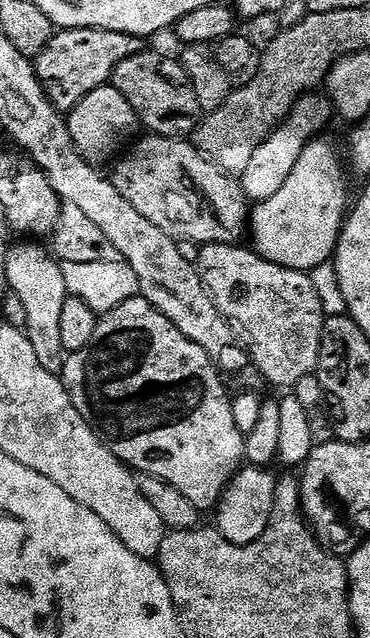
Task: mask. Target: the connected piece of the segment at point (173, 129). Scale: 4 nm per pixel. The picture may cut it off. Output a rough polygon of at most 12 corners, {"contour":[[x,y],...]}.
{"contour":[[149,48],[111,86],[158,138],[188,139],[203,111],[176,57]]}

